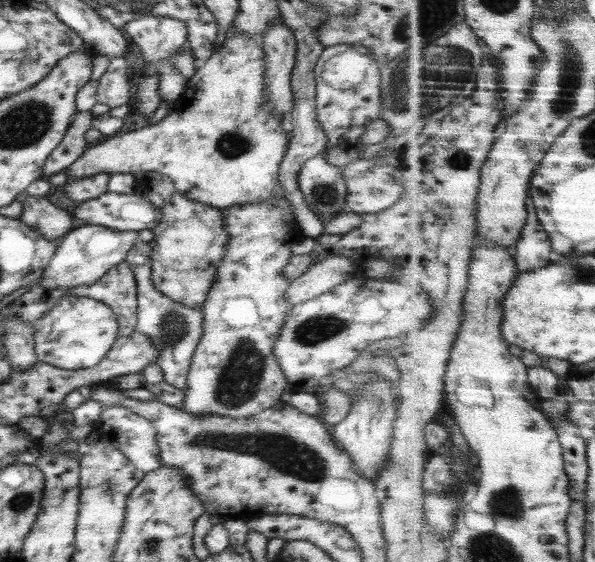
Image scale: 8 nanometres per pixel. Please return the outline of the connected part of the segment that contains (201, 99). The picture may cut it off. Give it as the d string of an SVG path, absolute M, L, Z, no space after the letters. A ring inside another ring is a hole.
M232 23L221 48L213 51L209 59L199 64L187 82L191 89L195 89L193 99L182 95L175 101L173 112L165 119L140 129L126 128L125 131L87 146L64 172L78 178L97 173L136 175L142 171L154 171L170 177L177 191L187 196L187 199L221 211L235 205L271 200L271 197L277 196L277 192L281 191L278 171L288 145L289 130L283 127L283 115L262 111L266 99L263 97L264 51L261 39L246 37Z

